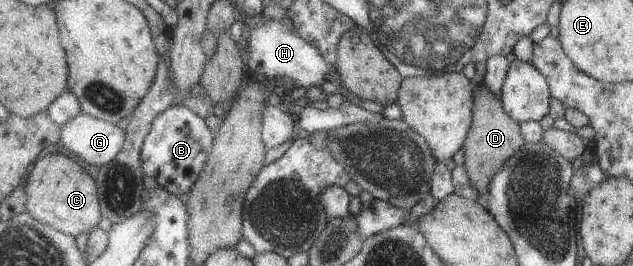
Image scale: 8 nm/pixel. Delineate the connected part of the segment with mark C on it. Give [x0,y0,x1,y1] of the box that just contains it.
[26,149,101,234]

